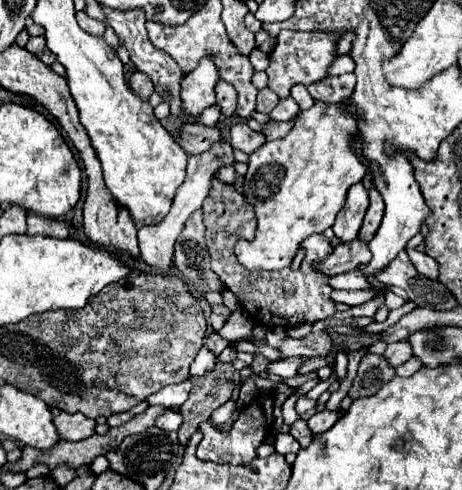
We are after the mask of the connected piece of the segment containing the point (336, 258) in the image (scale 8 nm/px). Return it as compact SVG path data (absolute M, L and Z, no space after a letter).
M353 240L353 244L335 246L333 252L325 260L315 262L313 268L325 276L337 276L355 270L359 264L365 264L367 260L369 260L367 244L361 244L361 240Z

